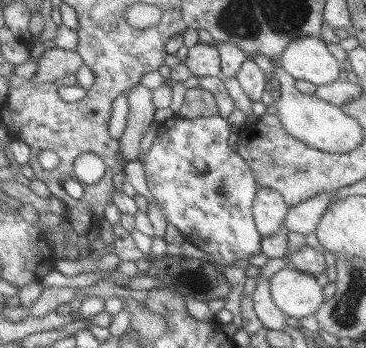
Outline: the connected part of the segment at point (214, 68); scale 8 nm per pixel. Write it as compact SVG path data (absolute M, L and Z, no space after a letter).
M197 42L189 49L185 63L196 77L219 77L222 74L222 56L217 44Z

